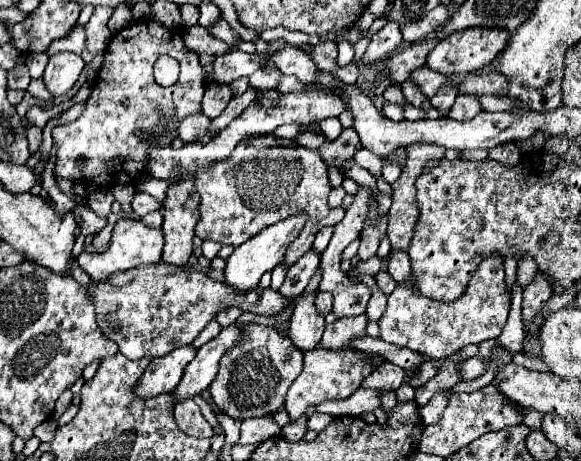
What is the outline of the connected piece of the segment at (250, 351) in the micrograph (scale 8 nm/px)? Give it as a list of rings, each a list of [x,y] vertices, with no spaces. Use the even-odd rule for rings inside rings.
[[[250,323],[240,345],[232,347],[220,363],[220,371],[210,385],[210,393],[220,411],[234,419],[266,417],[284,407],[286,393],[302,371],[302,351],[274,327]]]

